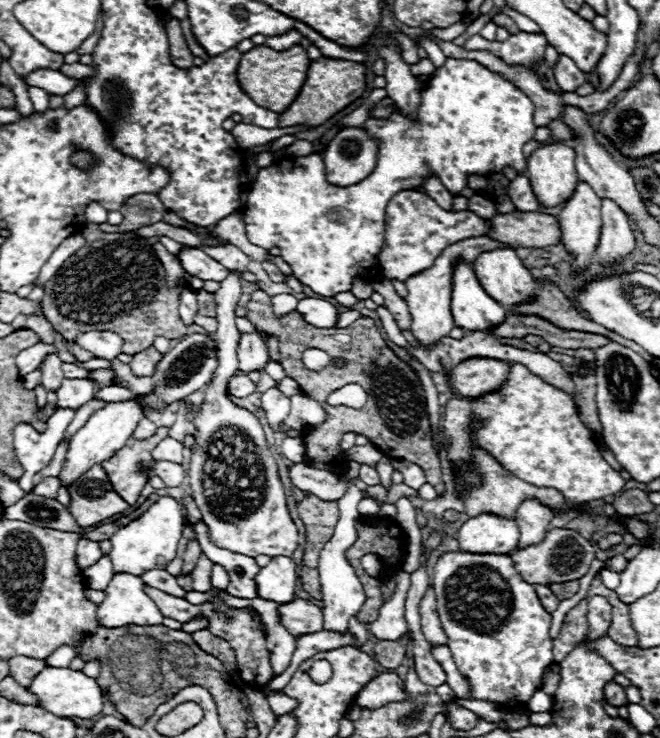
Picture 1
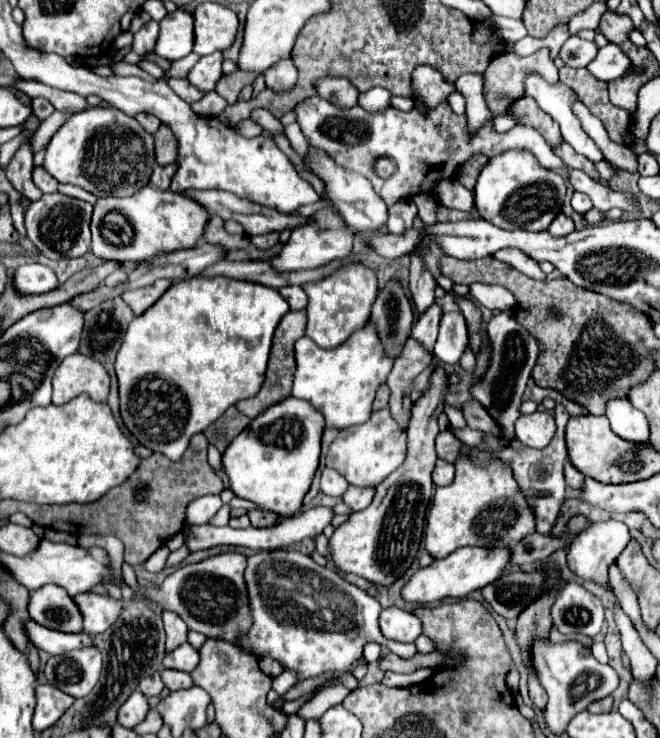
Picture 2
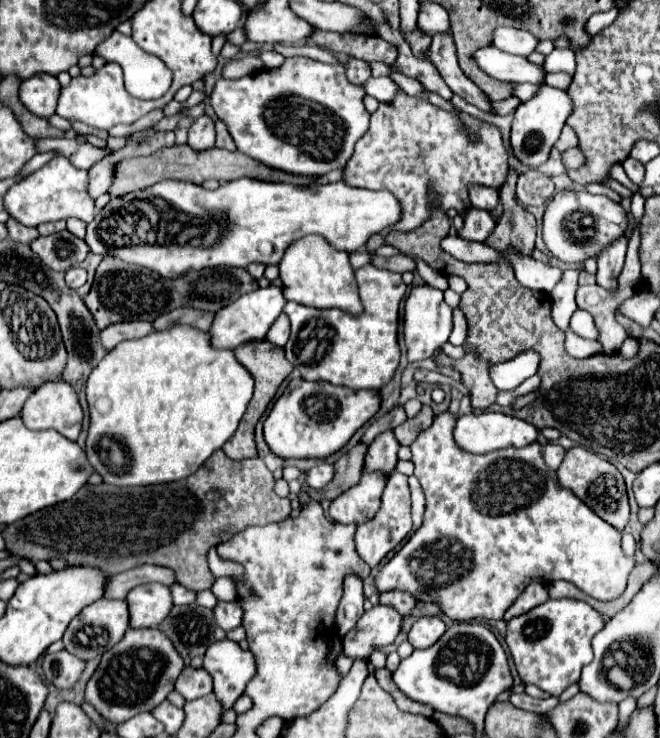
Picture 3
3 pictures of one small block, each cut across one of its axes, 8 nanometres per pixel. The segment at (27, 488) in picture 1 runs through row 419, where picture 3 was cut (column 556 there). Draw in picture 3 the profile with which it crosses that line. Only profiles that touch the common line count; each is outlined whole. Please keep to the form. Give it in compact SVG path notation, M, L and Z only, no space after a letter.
M554 48L552 54L546 56L544 68L548 68L548 72L566 72L566 74L574 76L574 72L576 72L574 52L572 50L558 50L558 48Z

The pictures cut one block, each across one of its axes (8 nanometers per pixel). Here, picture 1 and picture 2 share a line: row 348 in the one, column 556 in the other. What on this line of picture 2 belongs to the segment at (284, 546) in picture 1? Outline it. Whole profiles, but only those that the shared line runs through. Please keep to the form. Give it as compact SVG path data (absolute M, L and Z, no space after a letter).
M558 214L558 216L554 218L554 222L550 224L548 232L550 232L552 236L564 236L564 234L570 234L570 232L574 232L574 222L572 222L572 218L566 216L566 214Z

